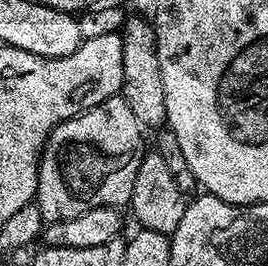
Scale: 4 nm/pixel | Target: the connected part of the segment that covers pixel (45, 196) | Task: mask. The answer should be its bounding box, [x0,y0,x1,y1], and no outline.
[35,95,145,221]

